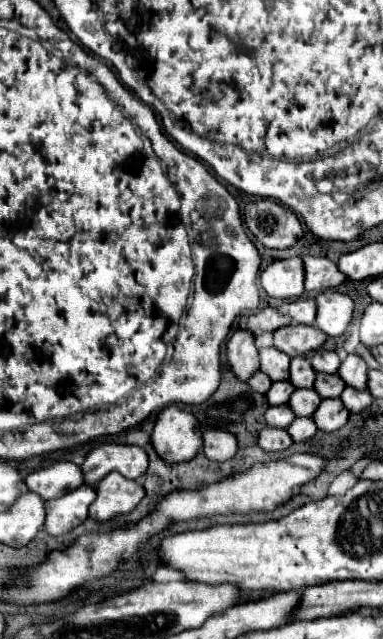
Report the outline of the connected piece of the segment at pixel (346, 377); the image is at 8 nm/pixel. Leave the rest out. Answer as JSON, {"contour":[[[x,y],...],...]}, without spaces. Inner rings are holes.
{"contour":[[[347,355],[347,359],[341,363],[337,375],[345,381],[345,385],[363,391],[367,383],[367,365],[359,355]]]}

